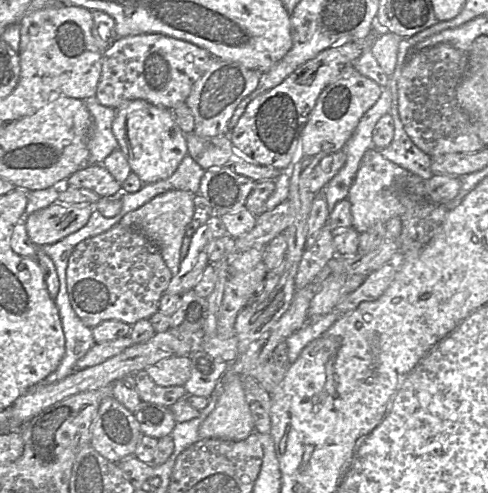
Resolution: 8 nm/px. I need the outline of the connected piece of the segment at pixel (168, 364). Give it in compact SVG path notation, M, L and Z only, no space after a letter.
M174 356L158 361L145 370L159 386L184 386L191 374L188 356Z

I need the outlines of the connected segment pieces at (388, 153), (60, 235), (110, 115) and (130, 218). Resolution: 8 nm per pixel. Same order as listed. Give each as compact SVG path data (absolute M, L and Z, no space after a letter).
M398 104L392 105L389 114L394 122L394 136L390 145L378 149L381 155L402 168L418 175L422 179L429 179L434 174L431 170L431 158L420 150L409 138L401 122Z
M55 202L26 219L29 238L35 245L53 244L85 226L96 203Z
M96 97L85 101L92 117L92 127L88 136L88 165L102 164L104 159L118 149L118 142L112 131L116 109L101 105Z
M168 190L145 203L136 210L127 213L119 222L121 225L140 231L160 251L172 275L180 267L180 249L186 236L186 228L194 215L194 196L184 190Z

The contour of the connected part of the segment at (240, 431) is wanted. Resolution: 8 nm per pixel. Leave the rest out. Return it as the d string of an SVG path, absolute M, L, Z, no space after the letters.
M242 377L230 378L214 410L200 425L199 438L241 441L253 431L254 420L245 398Z

